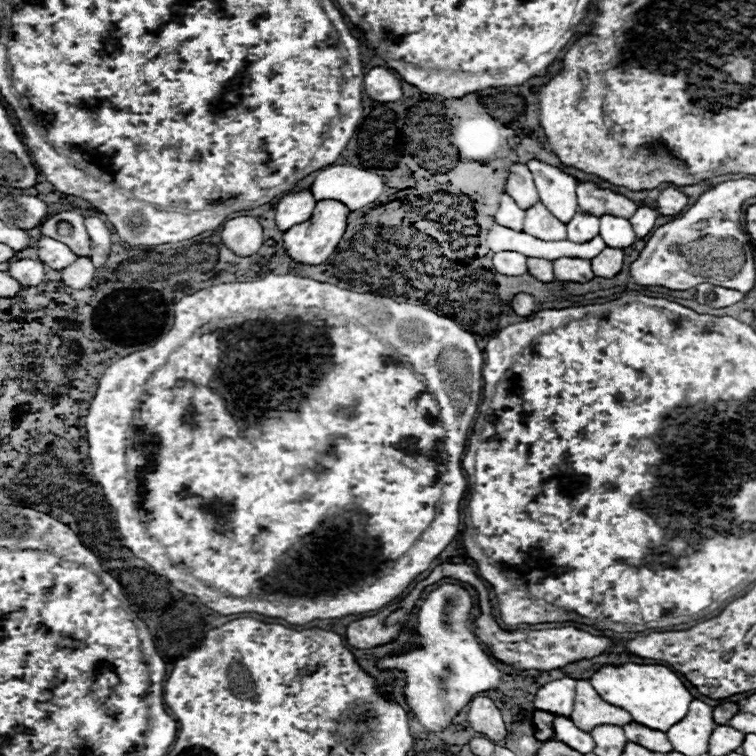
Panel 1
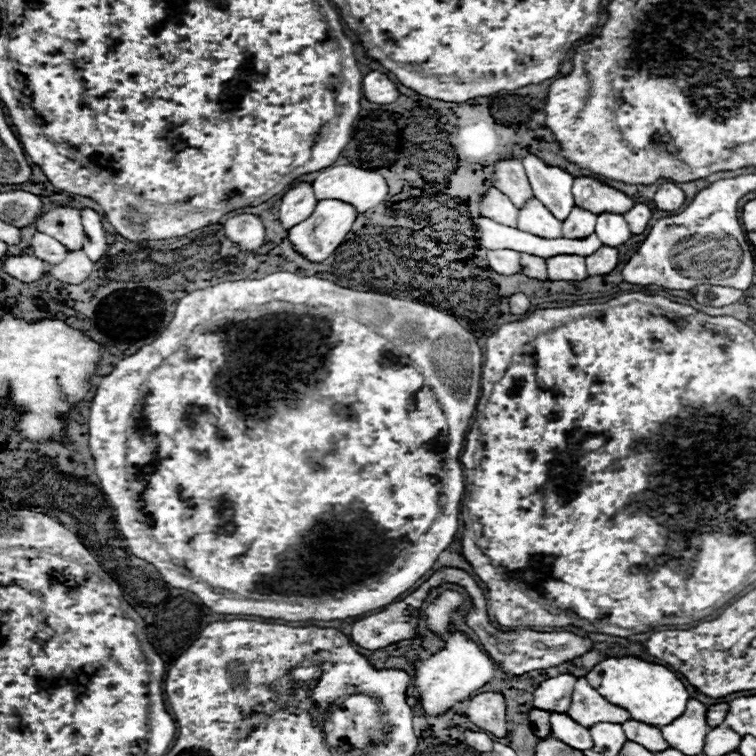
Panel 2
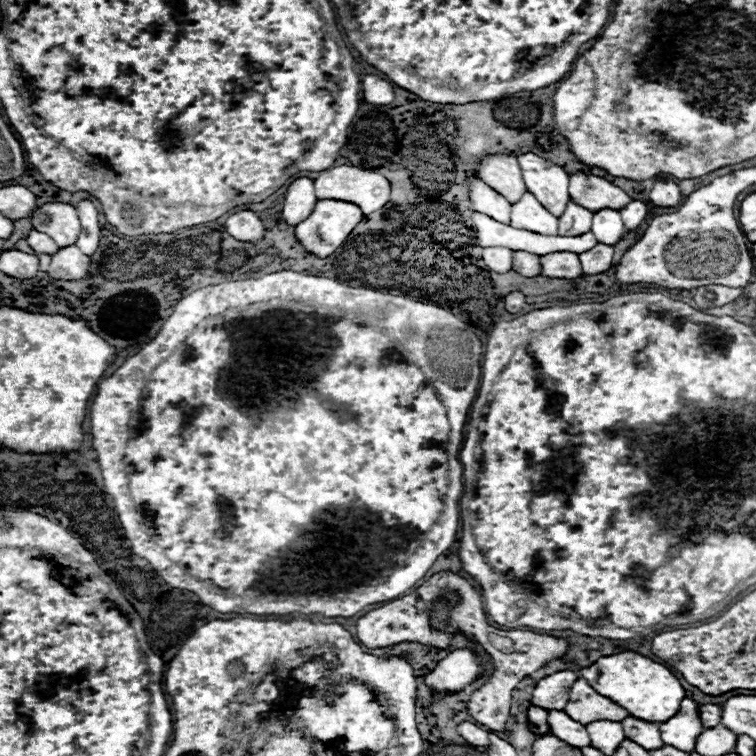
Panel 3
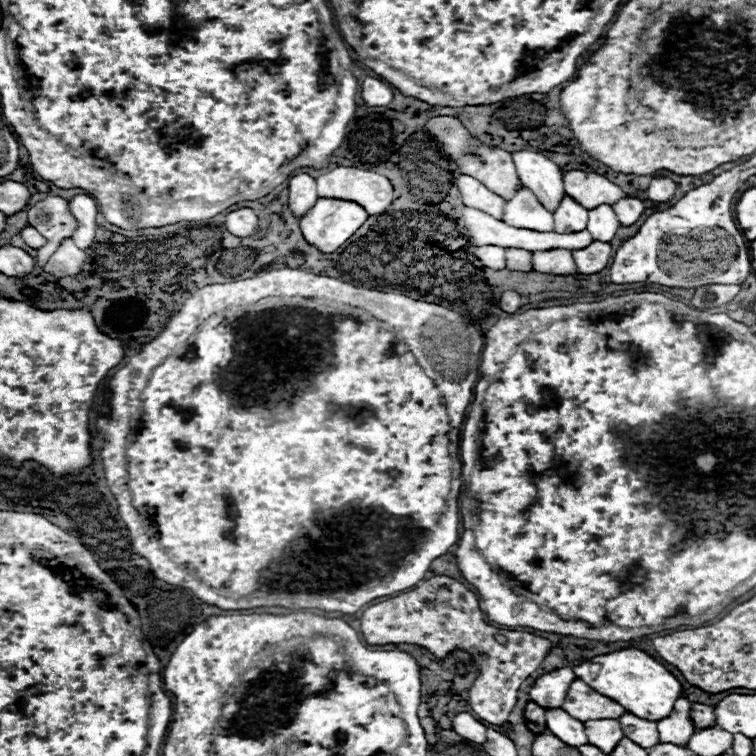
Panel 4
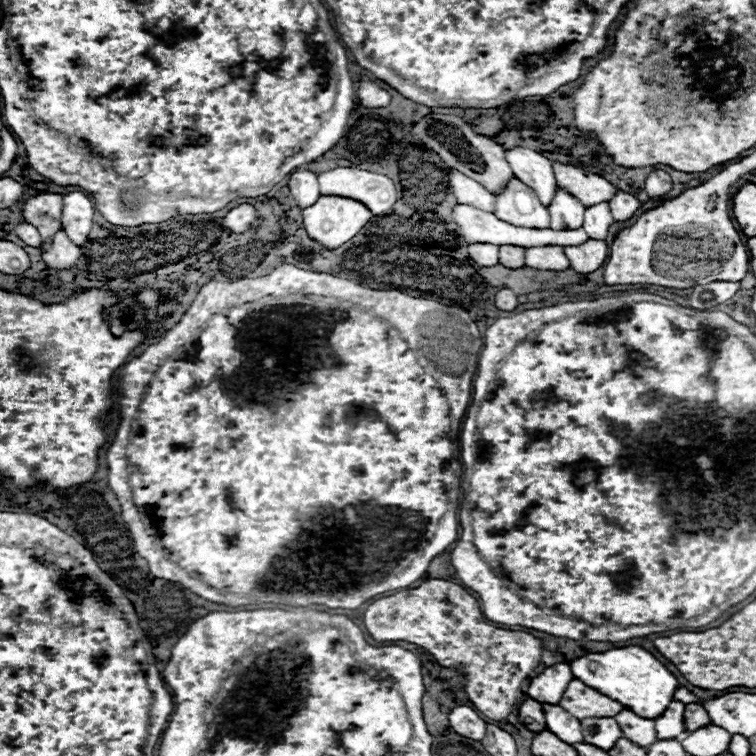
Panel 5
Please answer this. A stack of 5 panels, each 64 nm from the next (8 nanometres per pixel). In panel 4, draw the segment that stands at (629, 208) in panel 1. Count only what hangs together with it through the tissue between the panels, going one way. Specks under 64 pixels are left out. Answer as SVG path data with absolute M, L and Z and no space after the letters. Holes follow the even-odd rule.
M562 170L562 182L564 182L564 192L588 210L600 204L612 206L612 202L618 202L618 198L626 196L616 184L612 184L600 174L584 174L580 170Z

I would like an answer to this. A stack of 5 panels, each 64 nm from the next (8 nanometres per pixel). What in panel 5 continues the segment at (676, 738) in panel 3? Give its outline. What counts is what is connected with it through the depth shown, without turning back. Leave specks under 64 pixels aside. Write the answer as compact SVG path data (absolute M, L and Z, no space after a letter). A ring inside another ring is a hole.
M672 702L664 714L660 714L658 718L654 718L654 726L656 726L656 736L660 740L666 738L684 738L688 732L684 728L684 704L682 702Z

